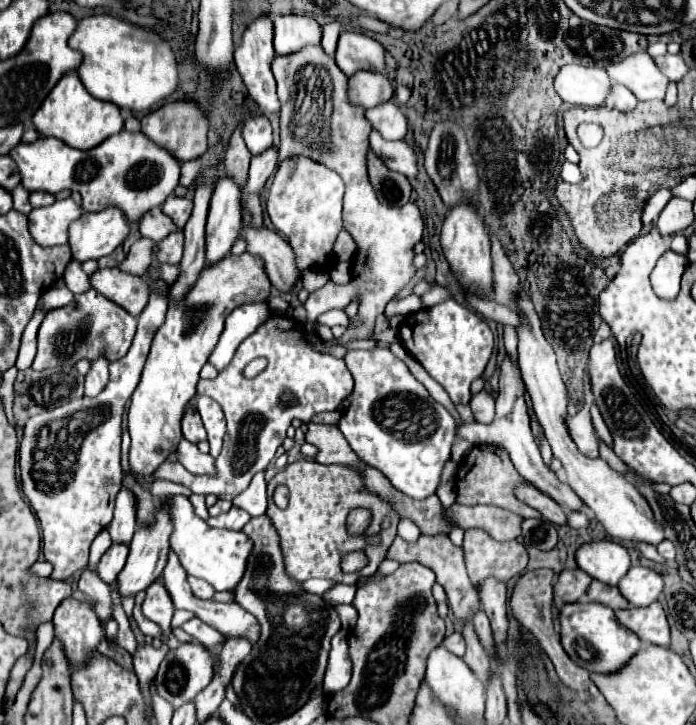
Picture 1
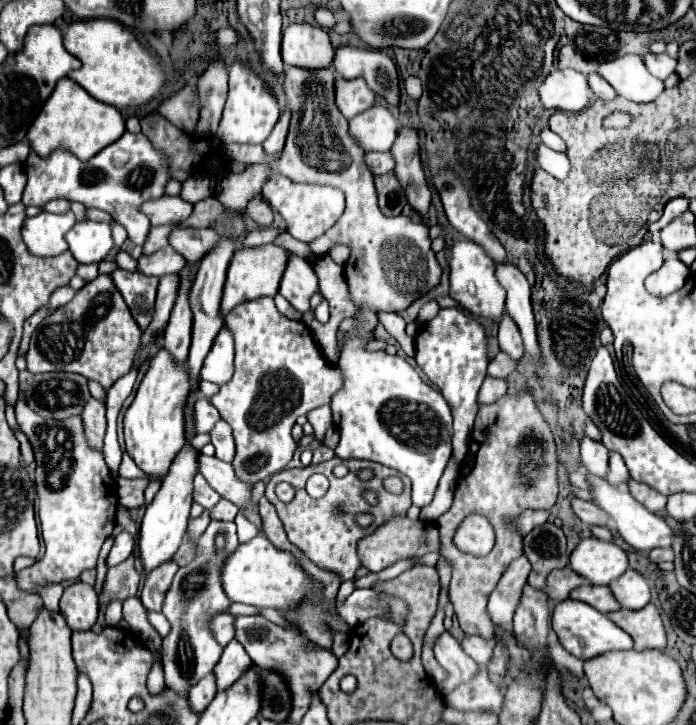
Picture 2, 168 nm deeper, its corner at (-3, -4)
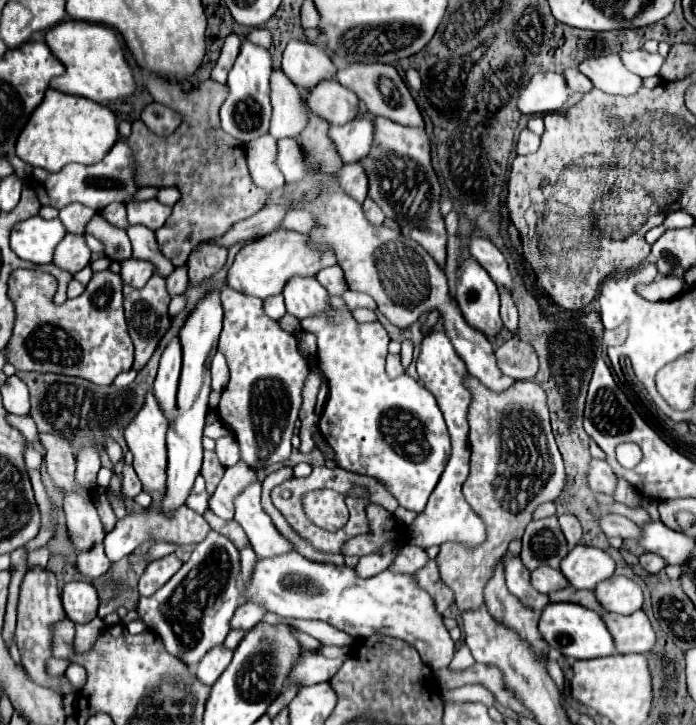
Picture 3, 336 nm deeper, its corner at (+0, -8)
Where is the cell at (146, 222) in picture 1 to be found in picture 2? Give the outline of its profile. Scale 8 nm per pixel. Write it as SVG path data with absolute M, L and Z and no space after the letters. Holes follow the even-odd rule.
M175 228L169 236L171 246L189 262L197 264L205 252L209 252L217 242L219 234L213 228Z

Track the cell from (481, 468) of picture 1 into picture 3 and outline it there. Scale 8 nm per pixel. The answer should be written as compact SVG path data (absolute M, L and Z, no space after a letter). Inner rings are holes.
M474 376L466 380L470 392L472 392L472 406L468 412L468 422L470 422L470 474L462 486L462 494L472 506L474 512L478 512L486 524L488 530L488 540L484 546L476 550L466 550L460 544L442 544L440 554L436 556L438 568L440 568L440 578L448 588L454 590L456 596L456 606L460 612L476 610L484 604L484 586L492 578L492 572L496 570L498 562L504 558L508 544L512 540L520 540L524 534L524 528L532 520L532 512L542 504L542 502L552 502L560 496L564 488L564 462L558 452L558 446L554 442L554 434L550 428L550 418L548 418L548 406L546 406L546 394L544 390L530 380L520 380L514 382L506 392L496 394L490 392L486 386L482 386Z

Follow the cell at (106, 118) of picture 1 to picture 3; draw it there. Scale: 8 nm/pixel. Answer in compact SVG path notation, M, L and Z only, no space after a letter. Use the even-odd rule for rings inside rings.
M48 88L40 108L32 112L28 124L24 126L24 132L20 132L18 136L16 156L30 166L40 166L48 172L58 172L60 168L72 162L78 164L98 162L102 156L106 156L106 152L110 152L116 140L118 124L110 108L82 96L72 96Z

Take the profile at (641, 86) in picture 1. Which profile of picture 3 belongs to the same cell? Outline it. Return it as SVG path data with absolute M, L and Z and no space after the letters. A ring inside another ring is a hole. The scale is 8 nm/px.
M618 54L588 58L580 64L580 72L586 74L596 88L614 96L632 96L642 88L642 78L632 74Z

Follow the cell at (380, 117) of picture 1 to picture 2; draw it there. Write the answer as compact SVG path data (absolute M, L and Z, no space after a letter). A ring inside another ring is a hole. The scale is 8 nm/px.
M371 106L369 110L361 112L349 122L349 134L351 138L365 150L377 150L377 152L389 152L391 144L397 136L397 122L393 114L385 106Z

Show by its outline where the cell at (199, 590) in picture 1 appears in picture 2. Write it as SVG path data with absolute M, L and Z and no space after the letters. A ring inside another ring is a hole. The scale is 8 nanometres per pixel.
M211 522L207 526L207 530L201 534L199 538L199 548L195 552L195 558L187 564L187 566L181 566L175 574L175 580L171 584L171 588L167 590L165 594L165 600L163 600L163 608L161 612L165 614L165 618L169 620L171 624L171 630L169 634L163 638L163 650L161 650L161 656L163 656L163 670L165 670L165 682L167 686L171 686L175 692L183 692L187 694L189 688L193 684L197 684L205 674L209 674L215 664L219 662L219 656L223 652L223 648L219 646L219 642L215 640L213 632L211 632L211 620L217 616L217 614L223 614L229 610L231 606L231 600L227 600L227 594L221 586L221 568L227 560L227 556L231 556L231 552L235 552L237 548L237 532L235 532L235 524L233 522Z

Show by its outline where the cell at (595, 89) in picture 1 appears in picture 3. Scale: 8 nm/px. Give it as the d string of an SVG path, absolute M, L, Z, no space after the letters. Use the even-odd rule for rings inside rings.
M540 72L534 74L530 84L520 92L518 108L524 114L546 114L568 108L570 90L564 74Z

